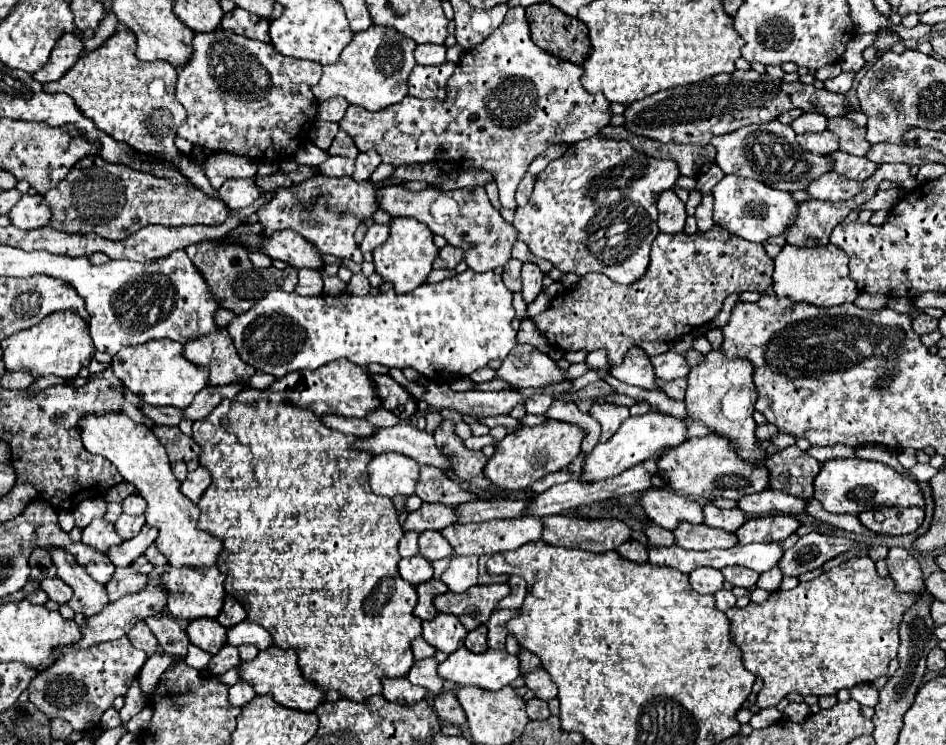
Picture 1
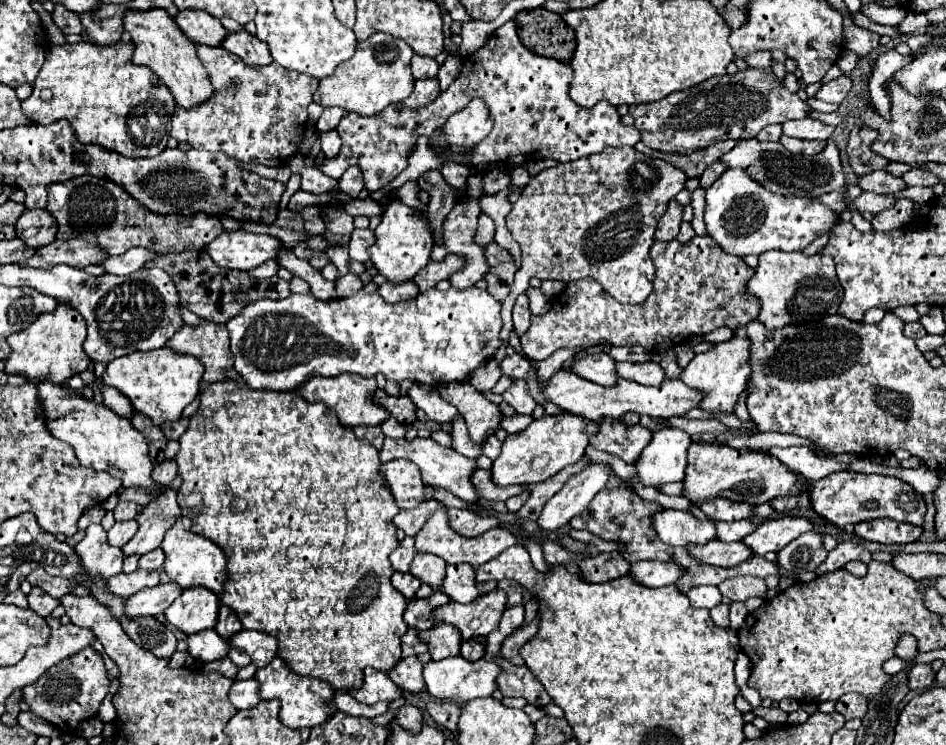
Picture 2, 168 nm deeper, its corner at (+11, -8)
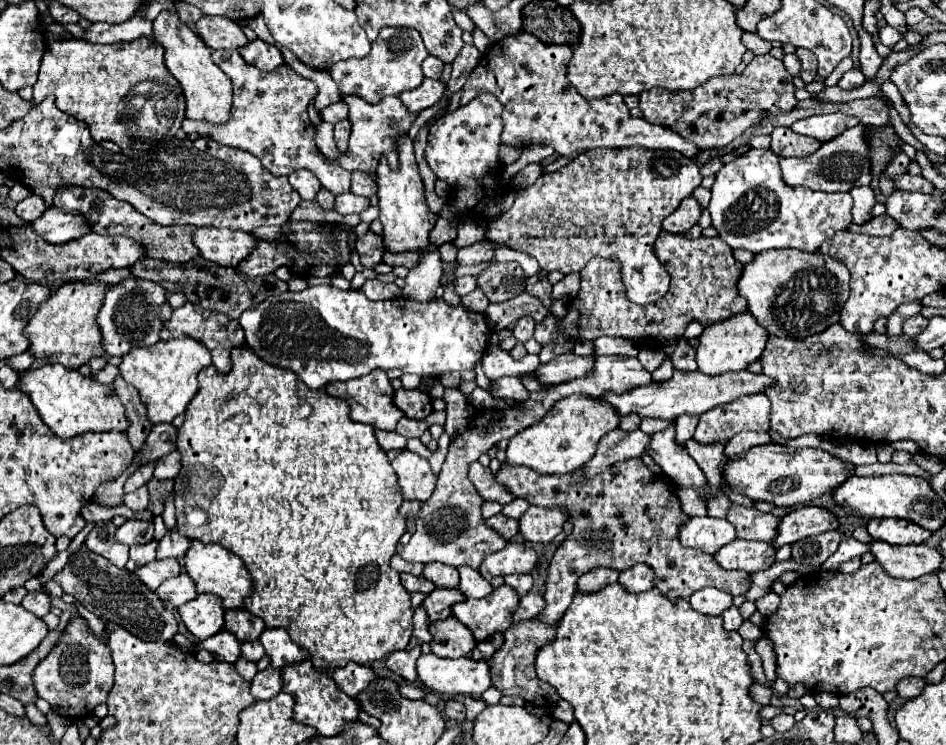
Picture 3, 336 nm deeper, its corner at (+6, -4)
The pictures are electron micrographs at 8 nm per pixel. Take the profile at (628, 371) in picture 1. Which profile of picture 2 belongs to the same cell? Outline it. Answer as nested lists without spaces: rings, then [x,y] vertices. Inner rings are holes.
[[[606,352],[588,354],[580,360],[574,360],[568,370],[578,374],[580,378],[590,380],[590,382],[600,384],[600,386],[612,386],[618,380],[616,370],[614,370],[614,360]]]

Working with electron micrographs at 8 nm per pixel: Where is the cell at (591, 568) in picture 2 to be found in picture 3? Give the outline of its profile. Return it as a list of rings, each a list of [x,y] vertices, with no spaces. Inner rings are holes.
[[[597,566],[597,568],[585,572],[585,576],[579,578],[577,590],[585,590],[585,592],[593,592],[595,590],[597,592],[597,590],[601,590],[601,588],[617,582],[617,578],[619,578],[619,570]]]

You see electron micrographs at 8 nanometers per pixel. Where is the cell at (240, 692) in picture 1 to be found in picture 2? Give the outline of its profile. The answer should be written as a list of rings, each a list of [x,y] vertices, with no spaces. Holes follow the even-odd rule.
[[[250,678],[250,680],[236,680],[228,698],[232,702],[234,708],[238,710],[248,710],[248,708],[256,708],[256,704],[260,702],[260,684]]]

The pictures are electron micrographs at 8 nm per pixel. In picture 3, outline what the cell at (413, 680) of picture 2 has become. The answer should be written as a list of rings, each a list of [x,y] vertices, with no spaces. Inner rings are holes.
[[[413,648],[413,650],[401,650],[397,654],[389,654],[387,656],[387,668],[393,670],[395,674],[399,674],[401,678],[415,682],[417,680],[417,670],[415,670],[415,662],[421,656],[421,648]]]

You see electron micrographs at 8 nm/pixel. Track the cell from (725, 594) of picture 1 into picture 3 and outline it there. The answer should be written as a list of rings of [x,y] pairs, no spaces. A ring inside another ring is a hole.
[[[737,606],[727,608],[727,610],[721,614],[721,618],[723,618],[723,622],[725,622],[725,630],[737,630],[737,628],[743,624],[743,618],[741,618]]]

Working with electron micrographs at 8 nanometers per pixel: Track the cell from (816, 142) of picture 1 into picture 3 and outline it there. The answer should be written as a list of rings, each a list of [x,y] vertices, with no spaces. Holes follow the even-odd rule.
[[[775,128],[771,134],[771,150],[781,156],[809,156],[821,146],[819,140],[811,136],[795,134],[791,128]]]

